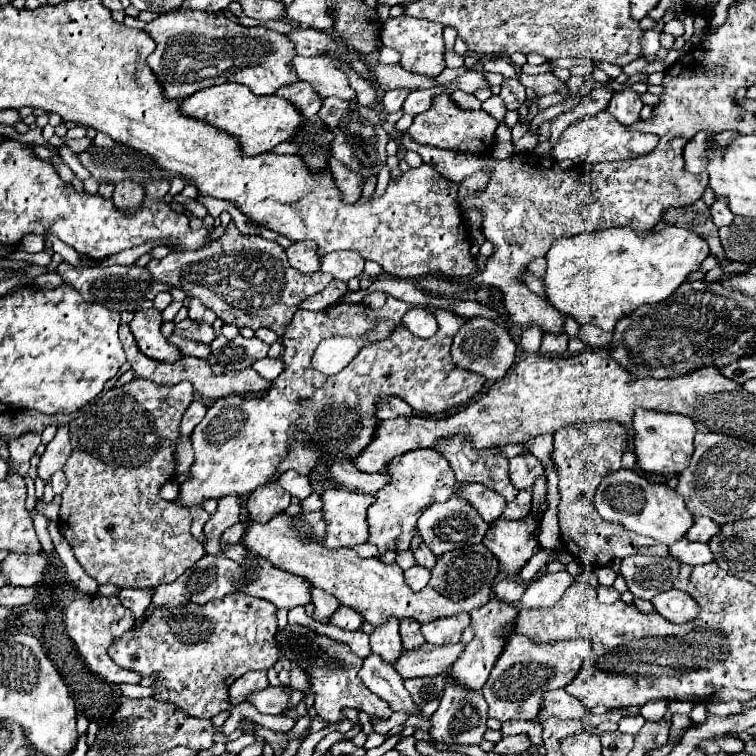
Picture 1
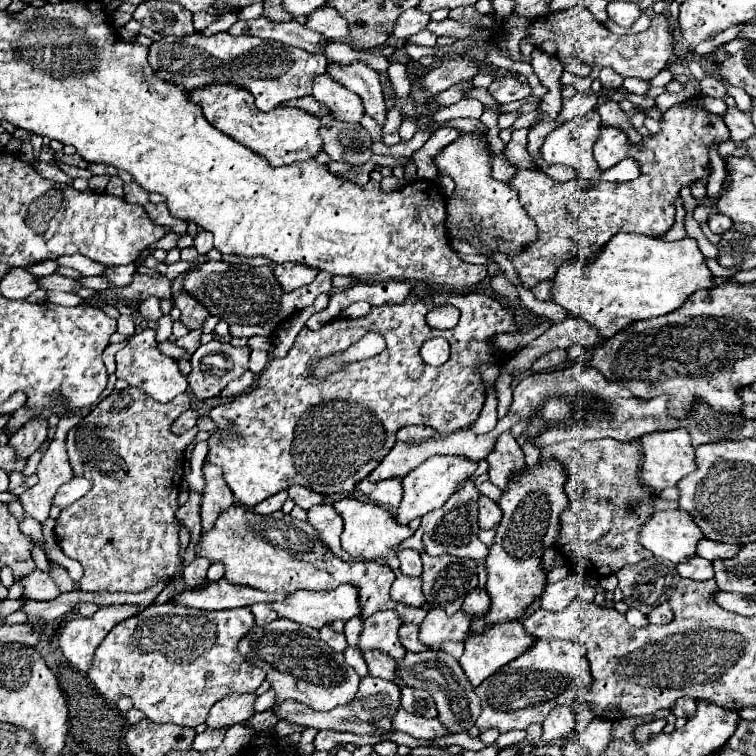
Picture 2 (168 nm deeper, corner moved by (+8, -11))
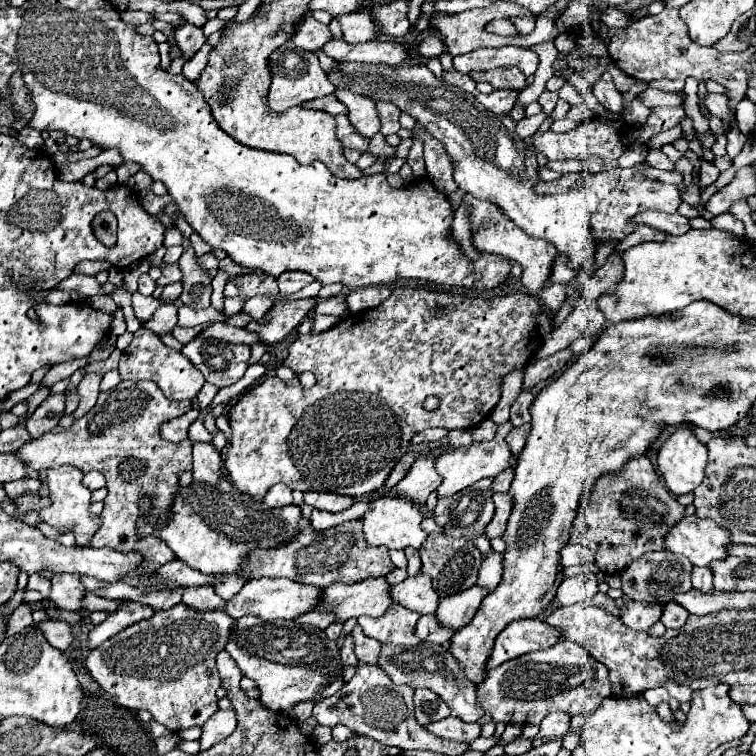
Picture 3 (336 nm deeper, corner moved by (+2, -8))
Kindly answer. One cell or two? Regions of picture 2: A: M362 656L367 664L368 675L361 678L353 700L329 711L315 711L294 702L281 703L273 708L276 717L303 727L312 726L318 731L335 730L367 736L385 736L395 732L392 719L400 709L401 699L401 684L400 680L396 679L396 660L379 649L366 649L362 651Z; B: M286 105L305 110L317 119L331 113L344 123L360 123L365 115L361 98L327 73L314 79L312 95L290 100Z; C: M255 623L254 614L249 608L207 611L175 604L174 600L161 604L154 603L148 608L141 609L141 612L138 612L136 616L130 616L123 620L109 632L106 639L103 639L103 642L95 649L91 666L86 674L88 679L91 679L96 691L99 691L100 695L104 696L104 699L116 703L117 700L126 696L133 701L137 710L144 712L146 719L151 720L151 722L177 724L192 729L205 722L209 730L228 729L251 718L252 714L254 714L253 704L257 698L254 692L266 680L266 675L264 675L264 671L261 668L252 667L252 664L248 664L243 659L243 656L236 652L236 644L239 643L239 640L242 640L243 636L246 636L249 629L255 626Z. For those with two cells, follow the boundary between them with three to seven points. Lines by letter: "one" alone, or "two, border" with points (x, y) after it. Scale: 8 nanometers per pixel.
A: two, border (368, 675), (390, 679), (399, 684)
B: two, border (312, 94), (312, 97), (320, 101), (330, 112)
C: two, border (253, 693), (225, 695), (210, 708), (204, 719), (205, 721)

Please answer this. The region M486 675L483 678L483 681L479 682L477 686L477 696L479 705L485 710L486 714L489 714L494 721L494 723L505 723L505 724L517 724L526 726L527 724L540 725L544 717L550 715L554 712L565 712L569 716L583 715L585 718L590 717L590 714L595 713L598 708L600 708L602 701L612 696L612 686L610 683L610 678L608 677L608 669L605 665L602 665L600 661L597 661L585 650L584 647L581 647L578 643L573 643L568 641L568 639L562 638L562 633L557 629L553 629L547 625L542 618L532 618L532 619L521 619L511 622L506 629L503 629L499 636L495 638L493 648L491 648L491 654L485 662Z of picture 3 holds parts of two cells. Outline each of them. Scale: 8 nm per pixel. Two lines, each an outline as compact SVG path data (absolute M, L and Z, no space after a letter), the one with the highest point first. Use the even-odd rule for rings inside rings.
M542 618L513 621L495 638L485 668L495 669L525 653L548 649L560 640L562 640L562 633L547 625Z
M562 638L556 645L545 650L531 651L511 659L495 669L486 670L485 678L477 686L479 705L489 714L494 723L540 725L544 717L554 712L565 712L569 716L583 715L585 718L600 708L602 701L612 696L608 669L597 661L578 643Z

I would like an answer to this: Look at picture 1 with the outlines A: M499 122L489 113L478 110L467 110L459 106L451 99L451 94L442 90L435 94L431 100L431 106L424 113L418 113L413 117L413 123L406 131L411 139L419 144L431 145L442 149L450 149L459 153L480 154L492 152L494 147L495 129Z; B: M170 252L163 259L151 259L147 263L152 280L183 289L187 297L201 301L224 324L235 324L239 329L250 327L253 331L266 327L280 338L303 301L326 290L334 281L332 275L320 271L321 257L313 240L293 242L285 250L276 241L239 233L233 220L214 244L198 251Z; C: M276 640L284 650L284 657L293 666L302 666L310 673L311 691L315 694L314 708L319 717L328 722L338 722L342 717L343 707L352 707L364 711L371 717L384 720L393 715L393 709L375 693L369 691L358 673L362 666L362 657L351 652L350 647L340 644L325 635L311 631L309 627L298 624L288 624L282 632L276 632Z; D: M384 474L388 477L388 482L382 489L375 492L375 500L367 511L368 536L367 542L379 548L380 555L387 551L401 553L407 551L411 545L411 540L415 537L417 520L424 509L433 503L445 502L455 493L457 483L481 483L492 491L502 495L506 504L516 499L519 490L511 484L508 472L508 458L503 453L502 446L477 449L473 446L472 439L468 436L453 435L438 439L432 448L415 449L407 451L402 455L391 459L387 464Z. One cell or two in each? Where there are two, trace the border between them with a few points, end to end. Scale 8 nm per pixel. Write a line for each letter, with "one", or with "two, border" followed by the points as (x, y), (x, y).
A: one
B: two, border (286, 250), (288, 262), (296, 270), (303, 273), (319, 271)
C: one
D: two, border (432, 448), (444, 457), (458, 482)

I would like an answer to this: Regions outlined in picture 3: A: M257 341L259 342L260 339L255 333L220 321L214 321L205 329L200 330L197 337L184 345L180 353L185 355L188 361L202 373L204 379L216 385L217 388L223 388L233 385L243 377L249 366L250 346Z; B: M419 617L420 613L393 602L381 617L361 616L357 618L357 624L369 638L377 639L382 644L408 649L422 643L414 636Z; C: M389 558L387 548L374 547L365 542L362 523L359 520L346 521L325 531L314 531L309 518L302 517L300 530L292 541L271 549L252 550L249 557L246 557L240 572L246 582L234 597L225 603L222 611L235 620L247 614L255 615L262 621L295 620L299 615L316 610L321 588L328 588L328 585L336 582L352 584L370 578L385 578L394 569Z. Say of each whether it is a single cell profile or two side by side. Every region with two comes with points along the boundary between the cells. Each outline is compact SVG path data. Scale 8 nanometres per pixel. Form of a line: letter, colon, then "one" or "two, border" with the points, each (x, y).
A: two, border (197, 336), (227, 340), (233, 343), (243, 343), (249, 346)
B: one
C: two, border (246, 580), (262, 576), (286, 577), (301, 583), (313, 584), (320, 588)

